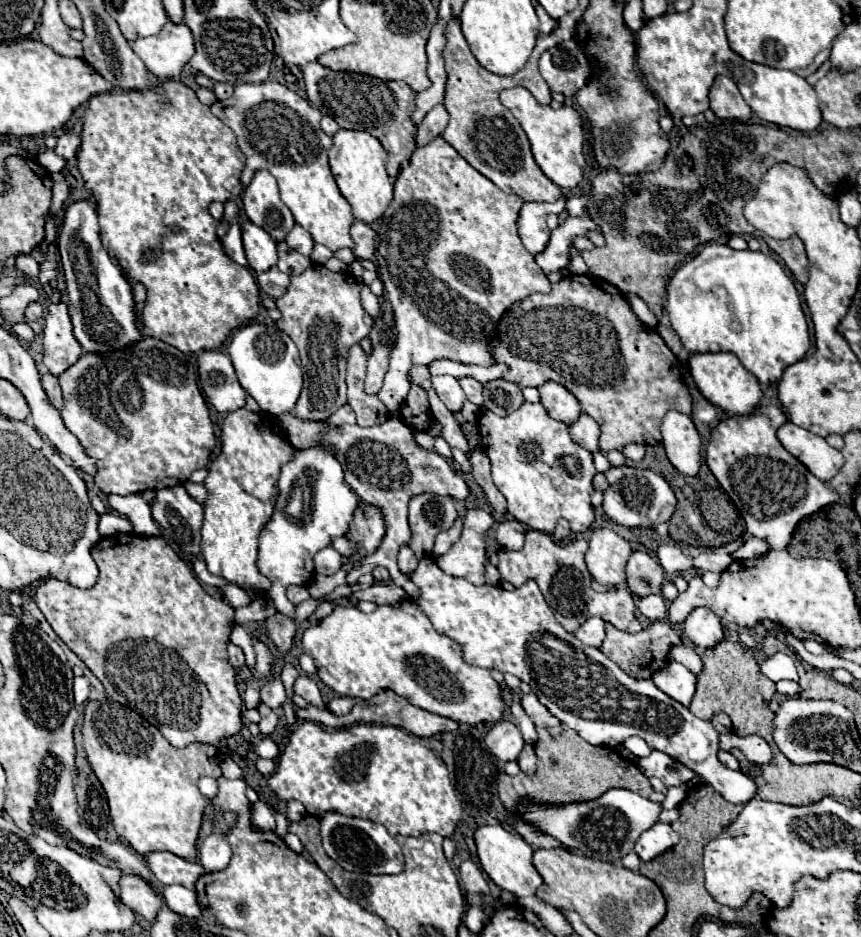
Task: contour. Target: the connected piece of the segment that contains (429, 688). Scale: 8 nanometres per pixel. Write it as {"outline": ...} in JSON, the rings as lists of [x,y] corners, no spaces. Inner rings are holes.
{"outline":[[[402,601],[398,609],[382,605],[370,615],[362,613],[358,607],[334,607],[334,611],[328,617],[324,617],[318,625],[310,625],[304,631],[302,651],[314,659],[320,681],[342,697],[370,699],[376,693],[390,689],[424,711],[450,717],[458,723],[468,725],[488,721],[494,723],[502,717],[506,709],[500,697],[500,687],[490,677],[490,671],[464,663],[460,651],[456,649],[456,643],[436,633],[428,617],[422,611],[418,611],[418,607],[412,601]]]}

